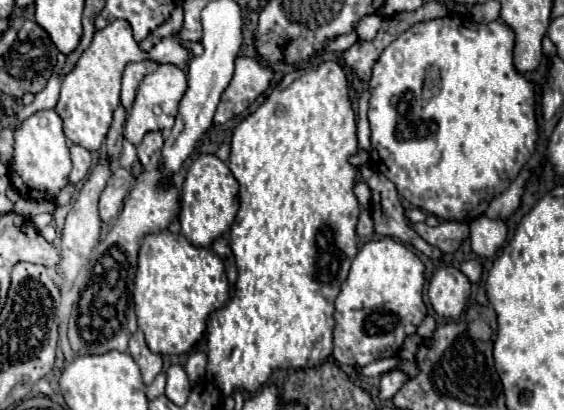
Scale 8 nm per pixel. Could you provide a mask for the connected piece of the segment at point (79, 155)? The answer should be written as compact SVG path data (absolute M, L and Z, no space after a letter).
M68 143L70 147L70 155L72 155L72 163L74 163L74 169L70 173L70 183L76 185L78 181L82 181L92 165L92 153L76 143Z

